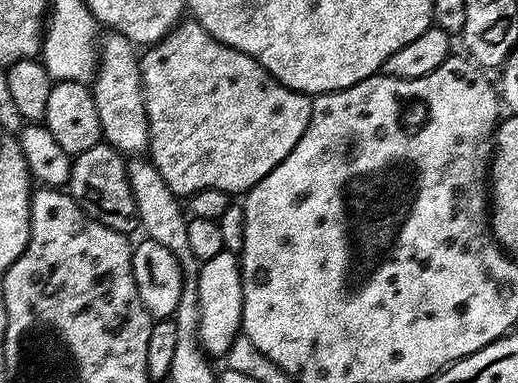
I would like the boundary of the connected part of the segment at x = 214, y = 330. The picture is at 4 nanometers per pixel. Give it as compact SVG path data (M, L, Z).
M223 250L199 266L197 297L200 307L198 340L209 356L223 358L241 332L243 315L241 262L233 250Z

